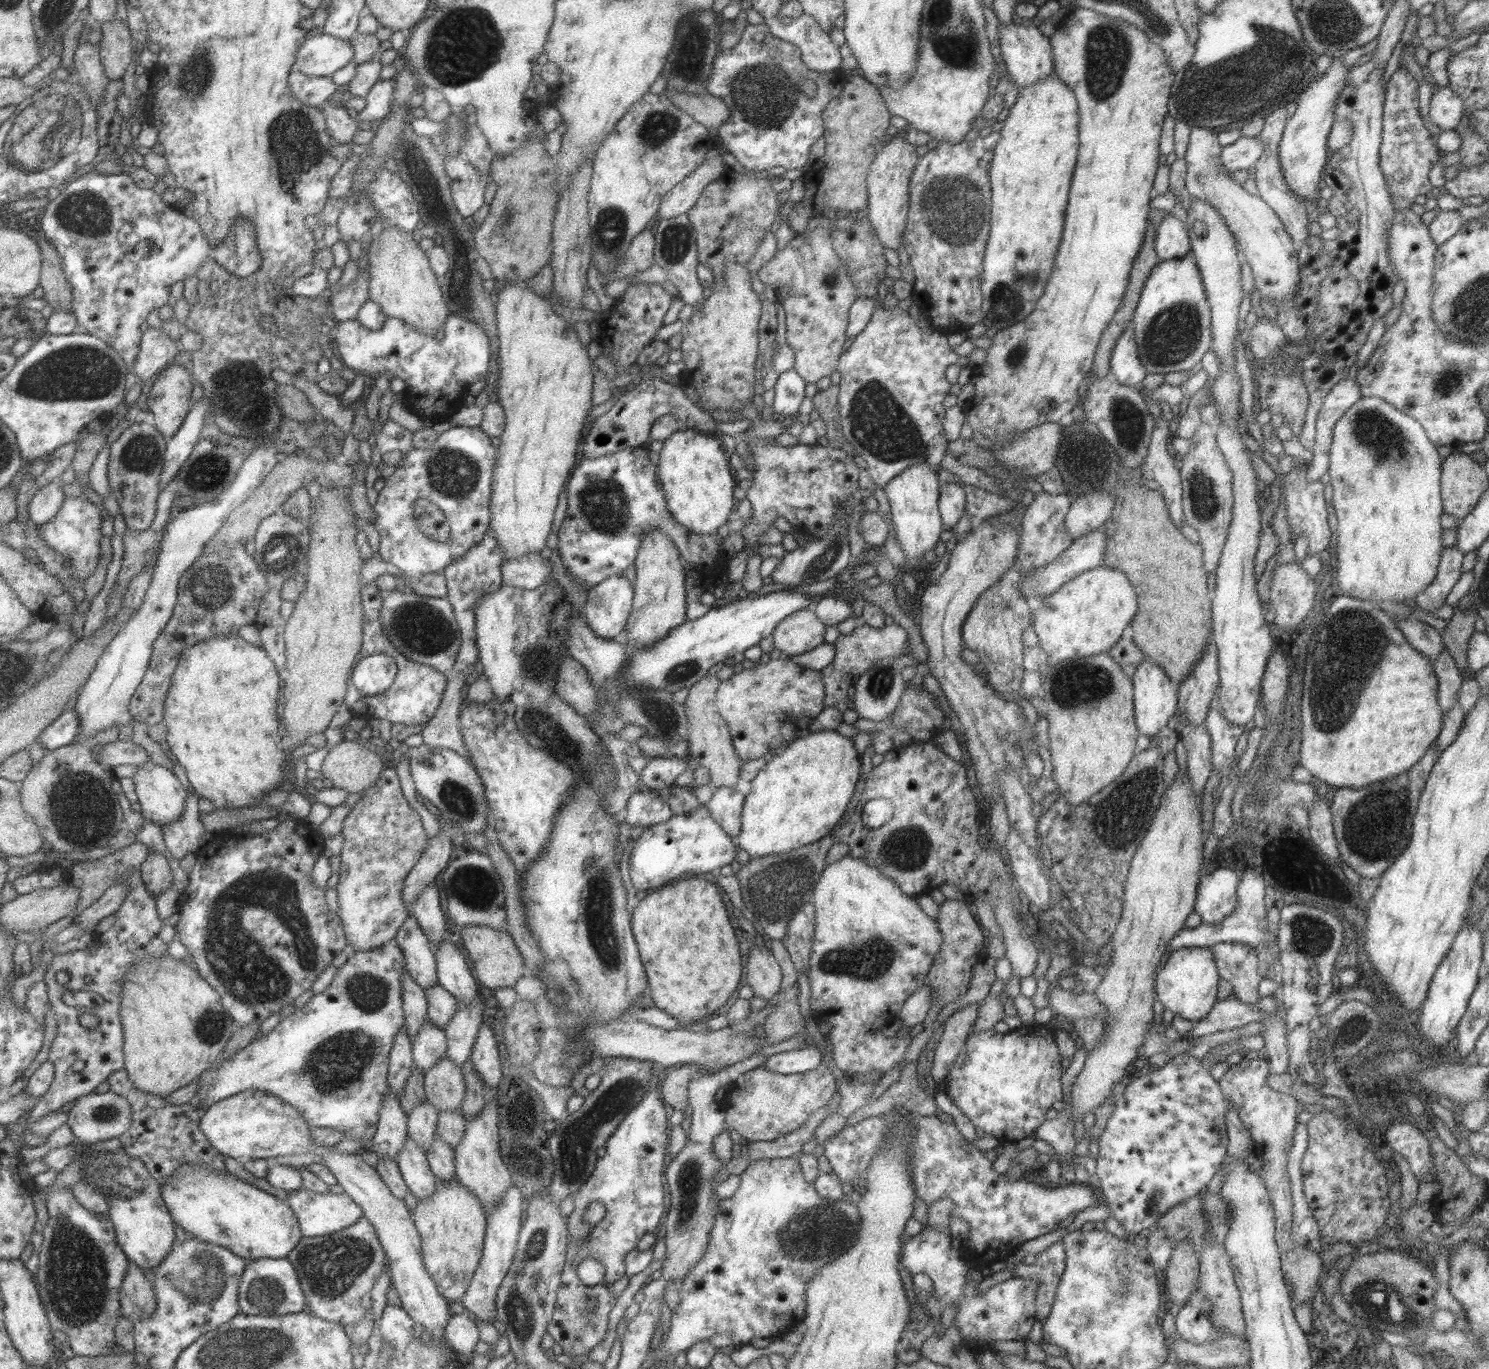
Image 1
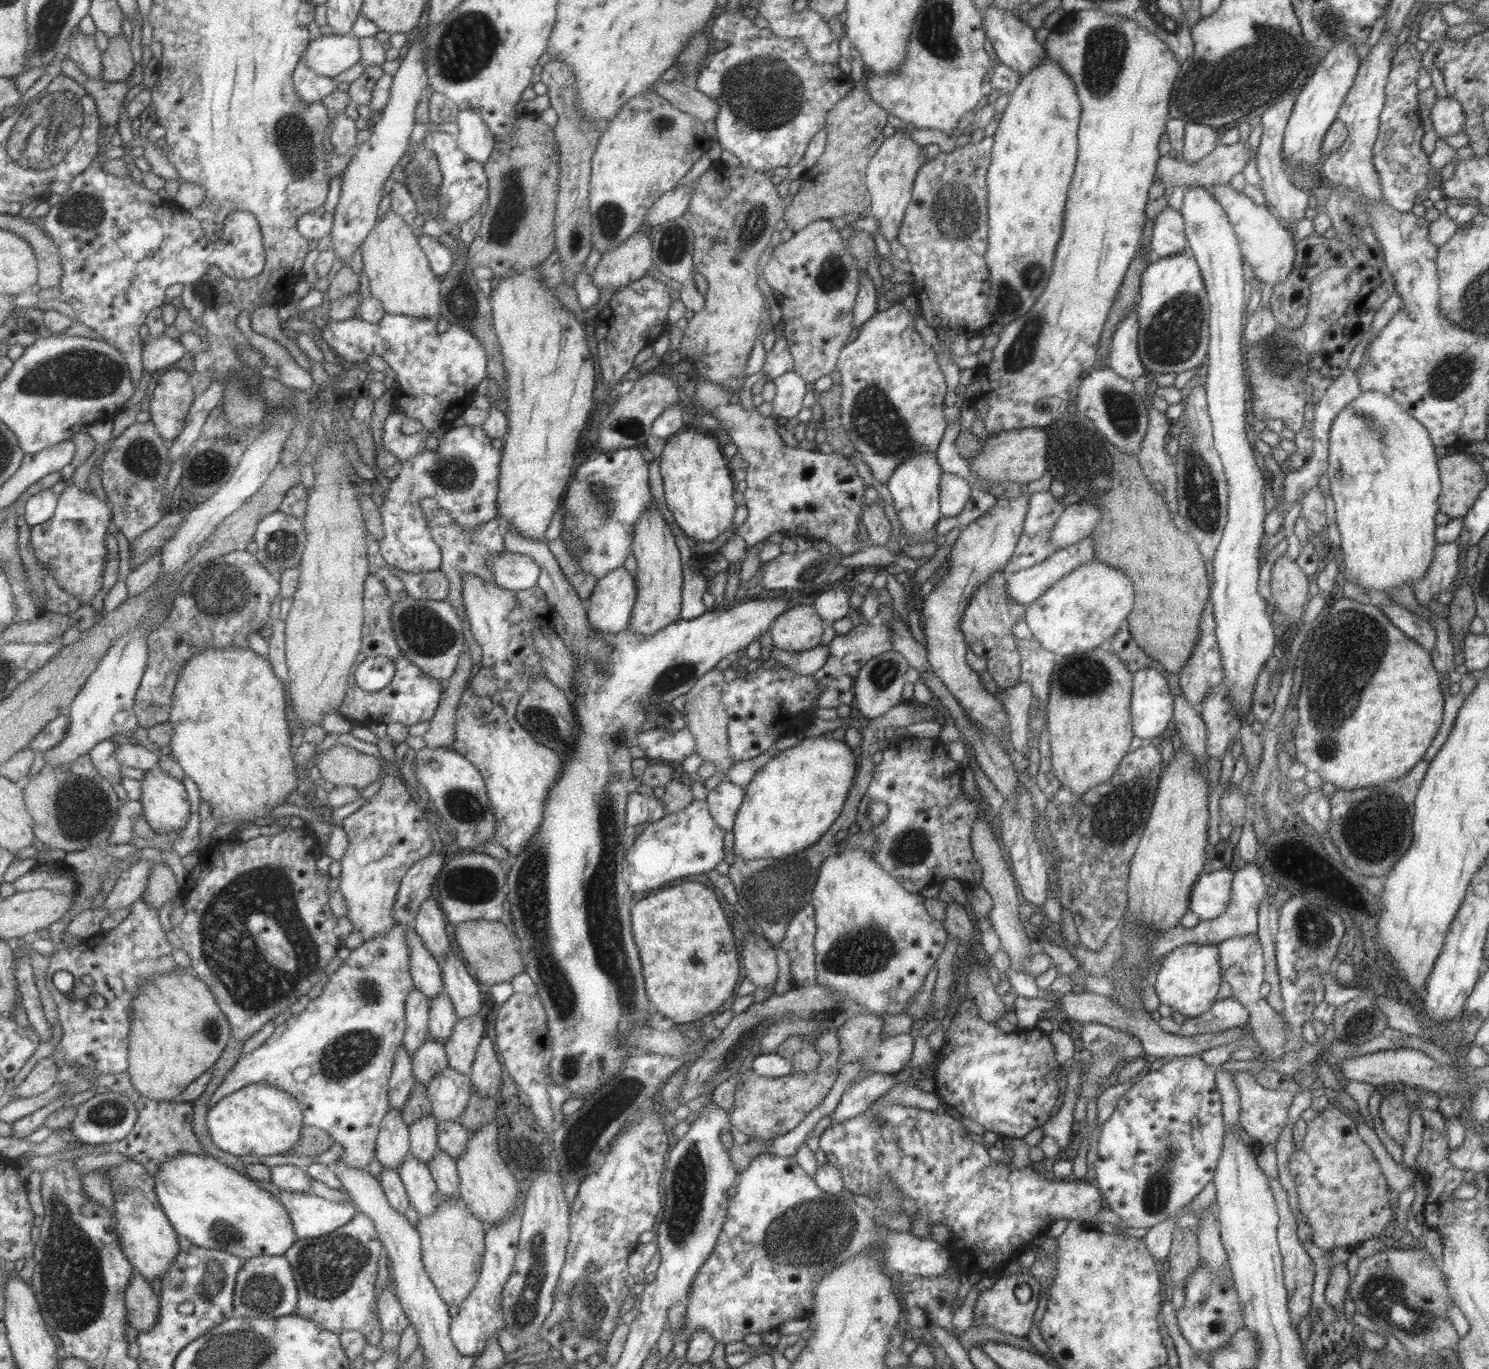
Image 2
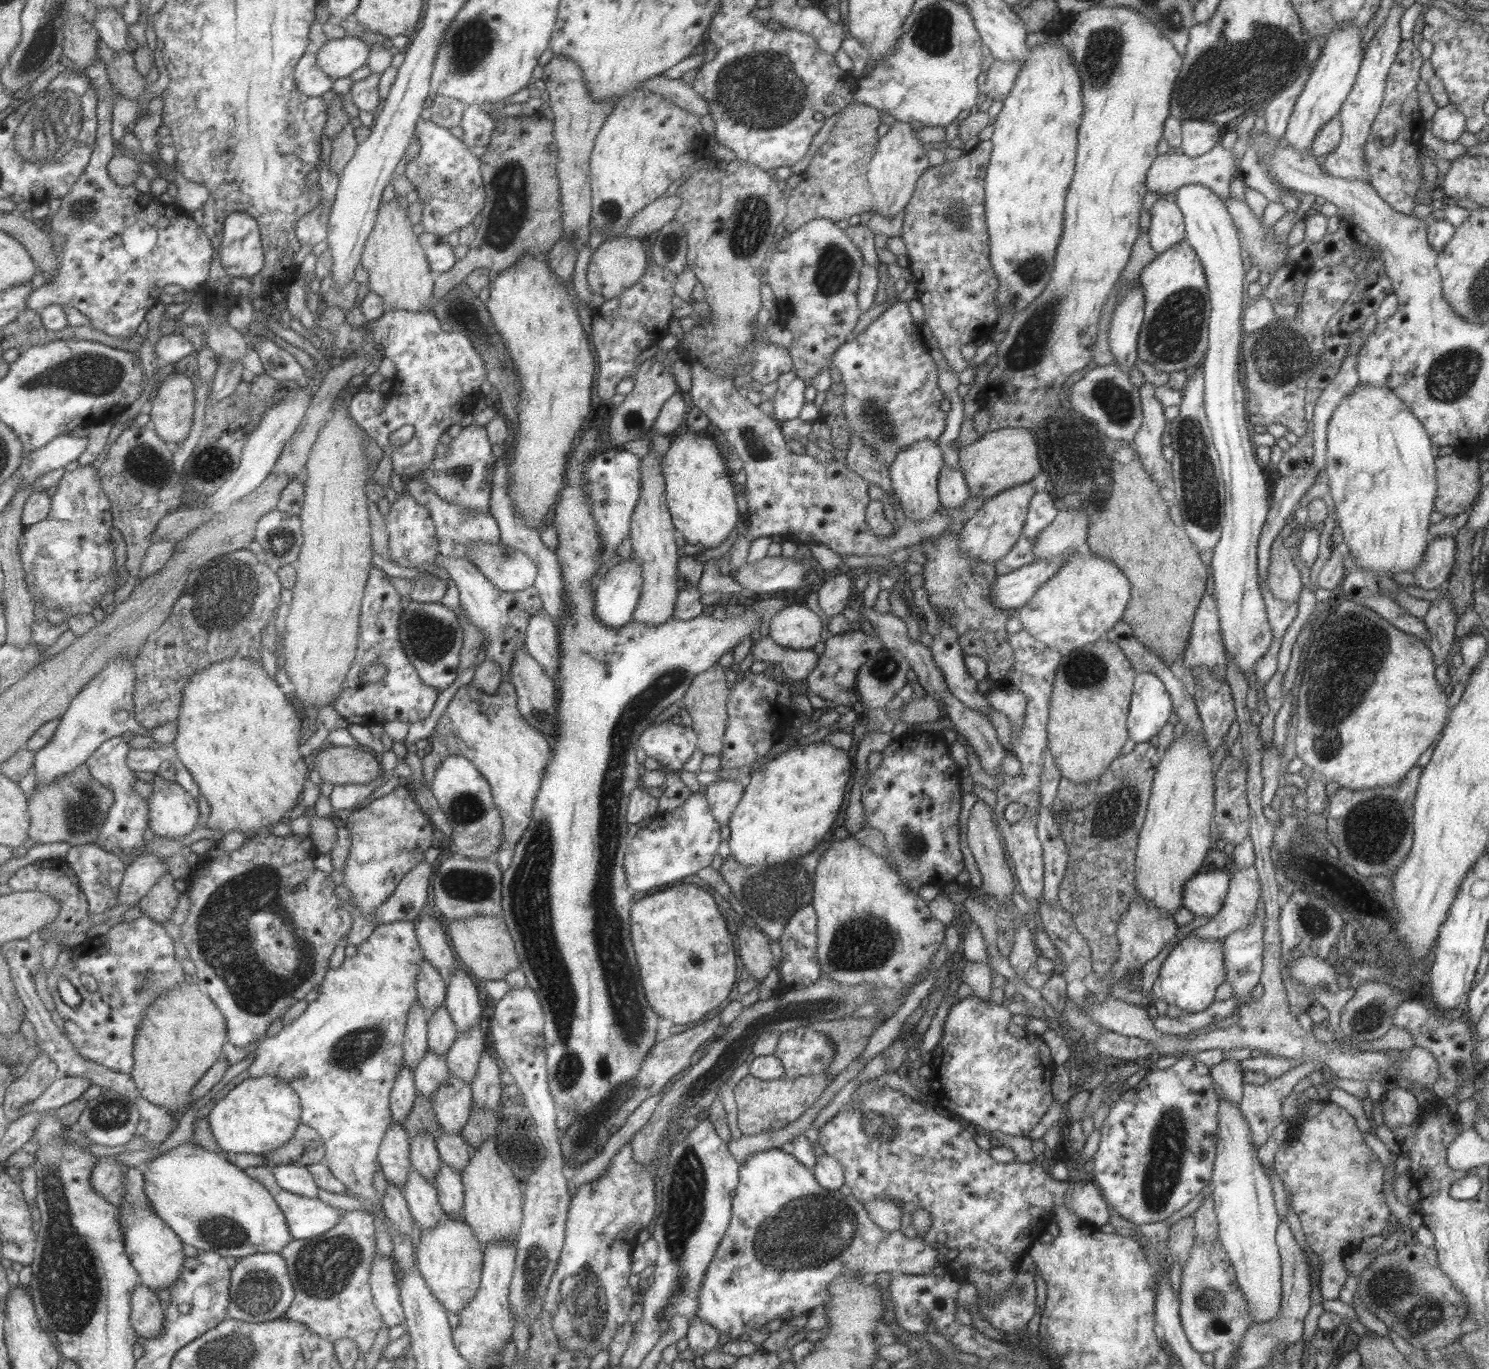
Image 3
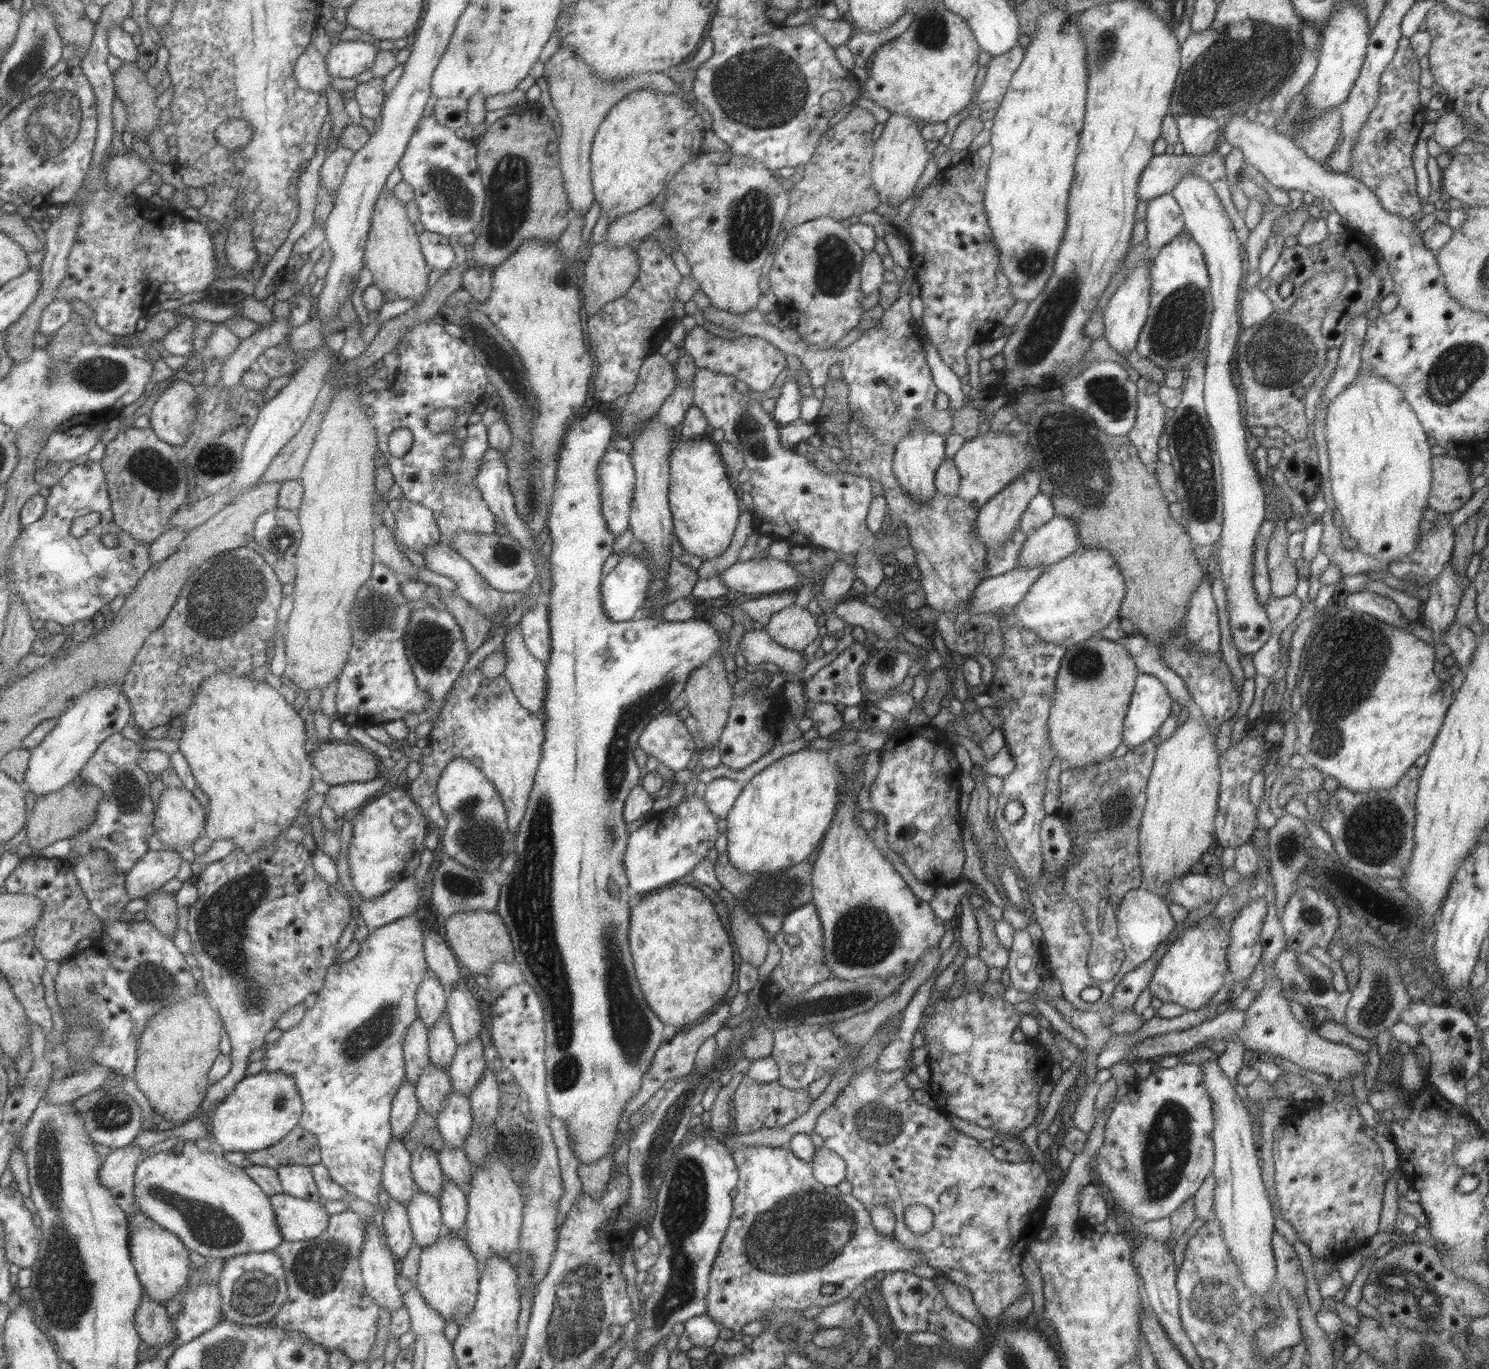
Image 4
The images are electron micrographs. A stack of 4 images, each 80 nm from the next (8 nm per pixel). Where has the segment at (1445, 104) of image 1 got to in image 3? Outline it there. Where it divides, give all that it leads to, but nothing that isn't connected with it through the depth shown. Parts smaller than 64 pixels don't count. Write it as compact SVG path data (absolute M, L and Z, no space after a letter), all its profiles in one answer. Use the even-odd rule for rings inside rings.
M1453 103L1436 109L1431 118L1431 133L1436 139L1455 143L1465 129L1465 117L1457 111Z

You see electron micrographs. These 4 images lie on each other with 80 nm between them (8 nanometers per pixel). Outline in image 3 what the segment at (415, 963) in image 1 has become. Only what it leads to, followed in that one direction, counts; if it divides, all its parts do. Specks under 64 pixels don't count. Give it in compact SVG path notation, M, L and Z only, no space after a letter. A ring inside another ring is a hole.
M421 959L416 980L416 1000L425 1010L433 1013L446 997L446 977Z

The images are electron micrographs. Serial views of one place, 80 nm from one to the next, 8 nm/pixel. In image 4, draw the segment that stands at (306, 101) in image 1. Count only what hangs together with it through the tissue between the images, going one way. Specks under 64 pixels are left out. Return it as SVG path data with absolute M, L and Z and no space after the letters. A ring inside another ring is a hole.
M313 43L307 44L293 67L292 76L299 88L309 93L318 93L329 85L331 76L326 70L324 59L324 56L313 47Z

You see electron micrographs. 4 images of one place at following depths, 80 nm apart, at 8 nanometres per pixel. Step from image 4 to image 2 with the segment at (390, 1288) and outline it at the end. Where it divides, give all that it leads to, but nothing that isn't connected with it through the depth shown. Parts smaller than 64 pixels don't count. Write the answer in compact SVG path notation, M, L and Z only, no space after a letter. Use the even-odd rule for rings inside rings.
M387 1287L379 1292L376 1307L380 1330L383 1333L395 1331L400 1334L408 1325L408 1318L396 1299L394 1291Z

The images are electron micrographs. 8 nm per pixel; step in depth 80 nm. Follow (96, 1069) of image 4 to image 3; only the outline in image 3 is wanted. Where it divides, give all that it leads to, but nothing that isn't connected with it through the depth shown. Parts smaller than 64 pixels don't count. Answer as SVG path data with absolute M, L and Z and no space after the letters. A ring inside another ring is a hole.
M59 1075L58 1080L39 1096L39 1099L29 1103L21 1109L21 1114L37 1114L47 1110L61 1109L63 1106L81 1099L81 1096L93 1086L87 1077Z

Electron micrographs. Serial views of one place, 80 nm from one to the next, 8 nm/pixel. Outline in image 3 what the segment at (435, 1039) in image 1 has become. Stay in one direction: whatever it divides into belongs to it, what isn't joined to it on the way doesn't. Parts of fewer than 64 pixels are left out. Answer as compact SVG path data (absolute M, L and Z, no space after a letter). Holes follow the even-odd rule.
M426 1050L412 1074L415 1093L431 1100L431 1095L435 1089L445 1083L445 1078L447 1078L448 1066L445 1056L437 1056L430 1050Z

